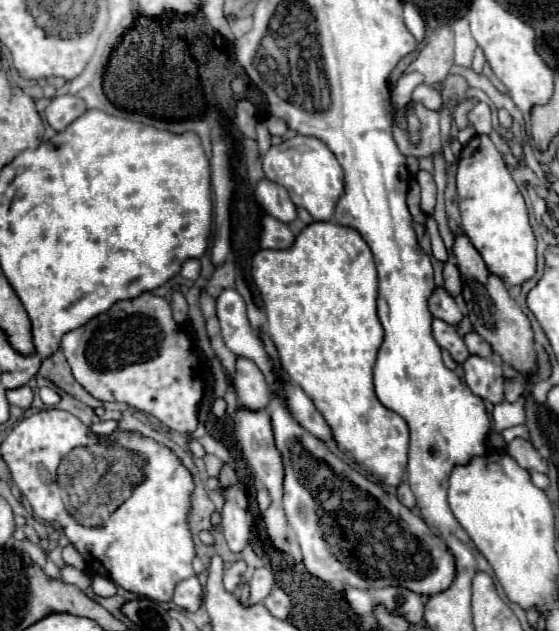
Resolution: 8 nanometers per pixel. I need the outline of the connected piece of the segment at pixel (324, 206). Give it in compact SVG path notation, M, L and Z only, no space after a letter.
M294 136L284 140L278 146L270 146L266 156L262 158L264 176L280 186L284 186L294 204L304 206L314 220L330 220L338 198L344 192L342 168L330 148L316 140L314 136Z

